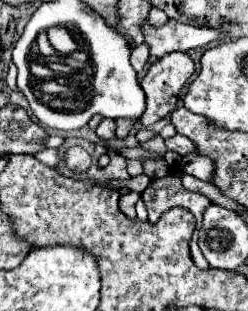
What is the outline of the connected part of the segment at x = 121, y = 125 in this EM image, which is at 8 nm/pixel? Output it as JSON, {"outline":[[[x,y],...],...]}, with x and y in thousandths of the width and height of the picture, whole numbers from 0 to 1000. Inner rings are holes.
{"outline":[[[484,379],[472,383],[464,392],[468,392],[468,441],[500,447],[516,437],[524,418],[552,389],[520,379],[512,383]]]}

